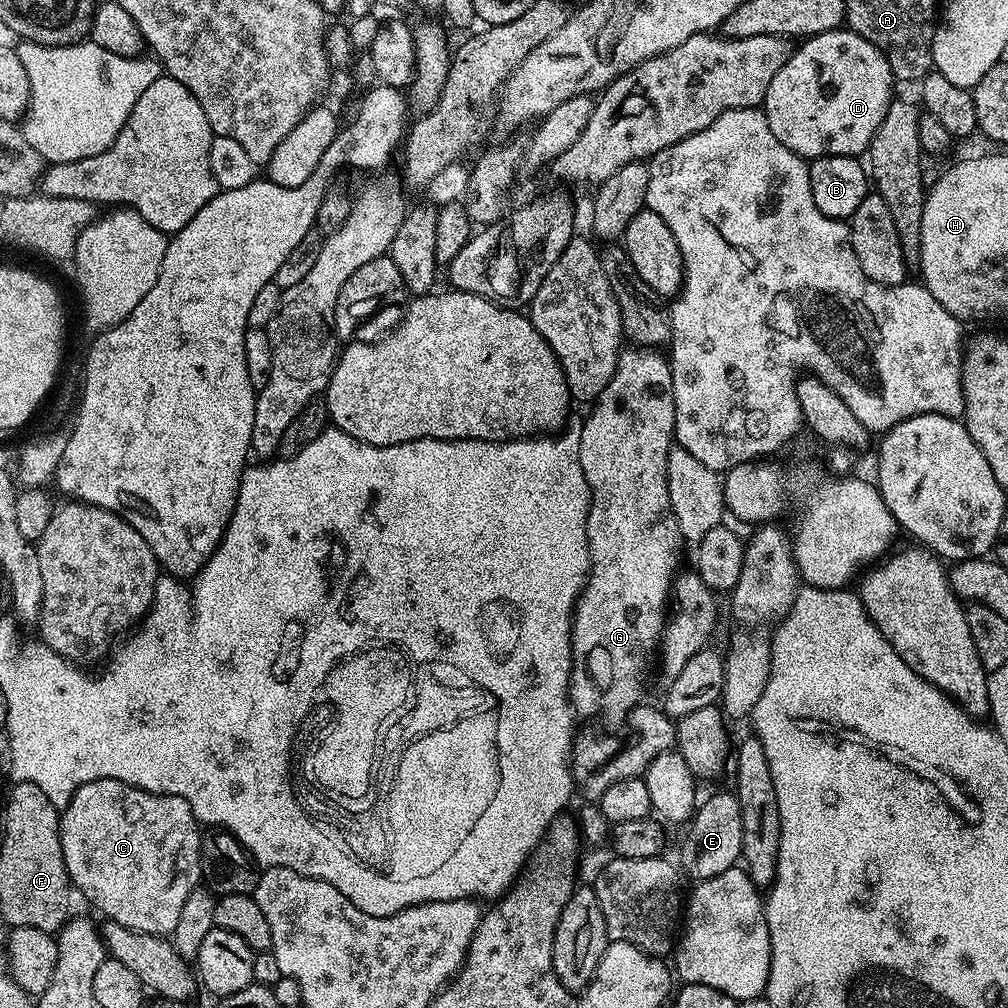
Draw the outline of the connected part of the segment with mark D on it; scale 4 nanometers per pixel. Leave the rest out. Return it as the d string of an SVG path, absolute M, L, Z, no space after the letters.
M851 30L823 32L801 44L774 74L762 101L774 138L805 158L859 157L867 153L894 99L890 62L866 38Z

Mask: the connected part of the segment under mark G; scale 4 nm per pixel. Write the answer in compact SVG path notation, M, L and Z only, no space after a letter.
M628 346L621 351L618 362L616 363L616 373L614 378L610 378L610 382L606 386L606 390L602 390L602 394L591 405L592 413L589 414L585 420L582 420L580 424L580 461L582 462L582 474L586 474L586 482L588 483L588 489L592 495L592 505L588 511L588 549L590 550L590 558L592 559L592 566L588 570L588 580L584 584L584 588L580 592L580 596L576 599L576 607L572 609L572 673L570 674L570 682L568 683L568 700L572 703L573 713L577 717L580 716L596 716L599 712L605 712L608 716L617 716L617 718L623 718L637 707L641 703L640 695L644 692L644 675L648 672L648 655L652 651L657 651L658 645L661 643L661 636L664 632L664 625L666 623L666 609L670 604L670 593L673 588L673 580L678 575L678 569L680 564L680 544L682 545L682 537L678 522L676 521L675 514L671 510L670 494L667 490L667 456L668 452L674 447L674 433L676 430L676 407L674 406L674 398L672 397L672 365L669 357L664 356L663 351L657 350L652 346Z

